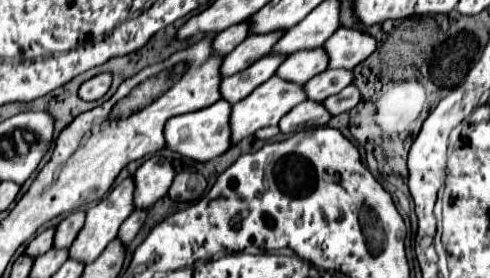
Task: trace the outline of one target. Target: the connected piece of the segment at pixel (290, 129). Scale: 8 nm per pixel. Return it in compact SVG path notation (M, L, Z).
M305 100L281 118L279 128L283 134L295 134L309 126L321 126L321 124L325 126L329 122L329 118L331 118L331 114L319 102Z

